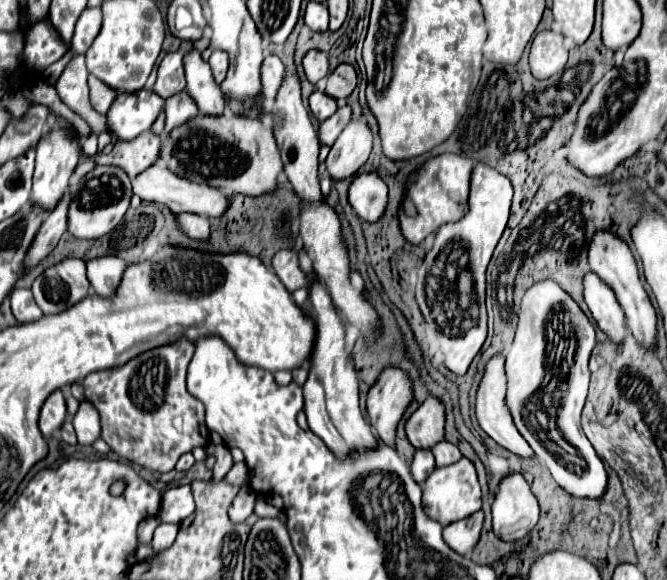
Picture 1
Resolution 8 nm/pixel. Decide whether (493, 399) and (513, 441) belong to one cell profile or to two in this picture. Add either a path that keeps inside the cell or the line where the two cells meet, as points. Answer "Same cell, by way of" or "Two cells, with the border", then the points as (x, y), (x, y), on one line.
Same cell, by way of (502, 420)

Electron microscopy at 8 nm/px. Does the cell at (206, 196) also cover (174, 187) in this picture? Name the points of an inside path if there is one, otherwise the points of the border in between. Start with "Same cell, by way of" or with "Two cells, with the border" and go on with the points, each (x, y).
Same cell, by way of (189, 198)

